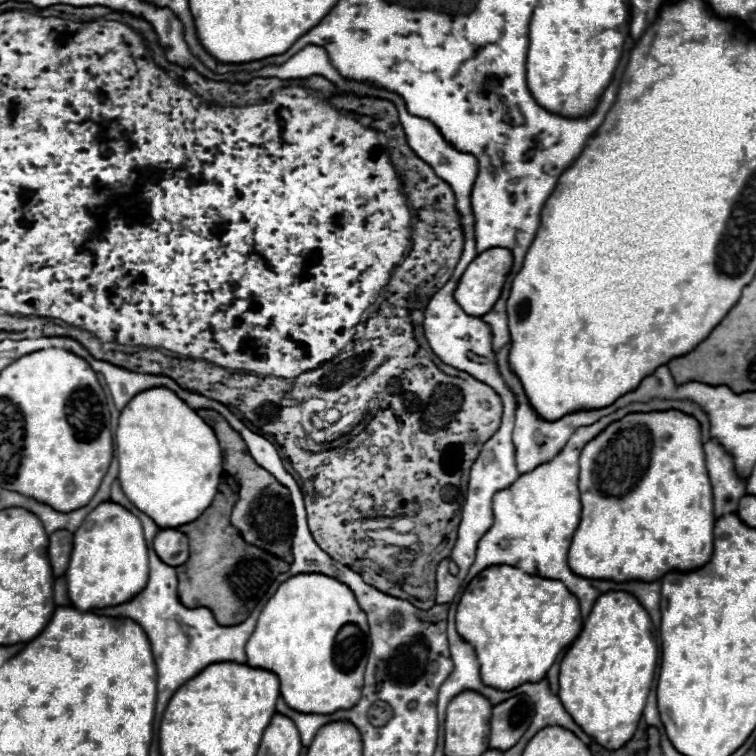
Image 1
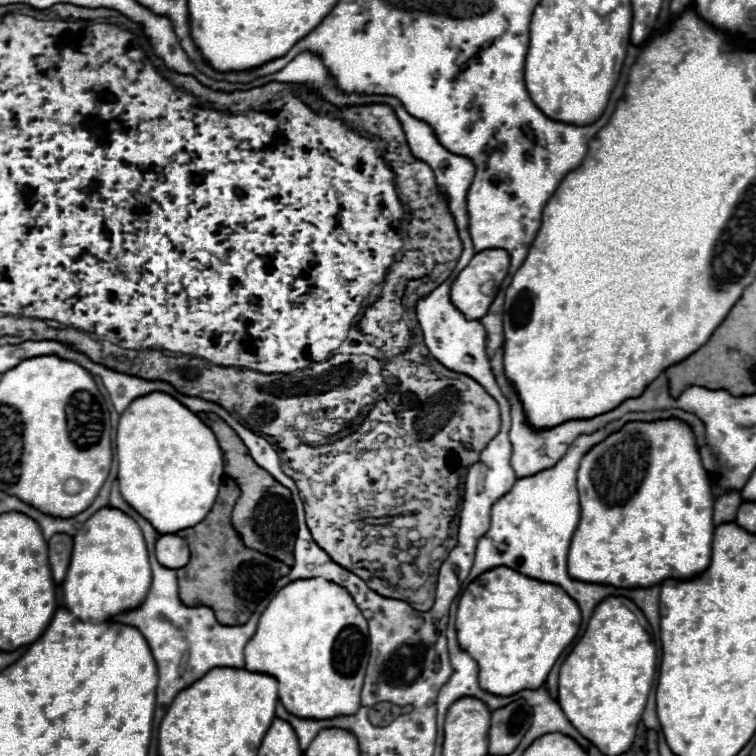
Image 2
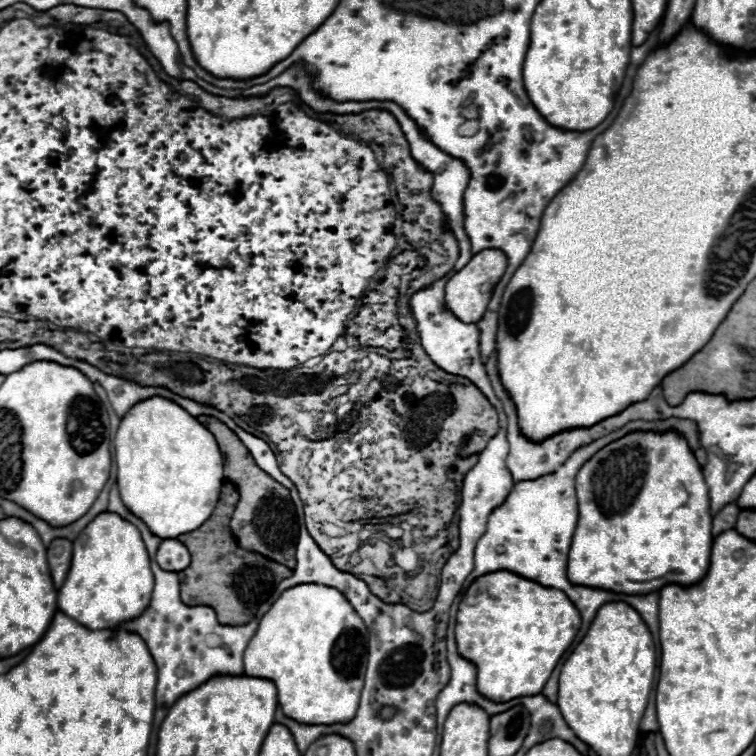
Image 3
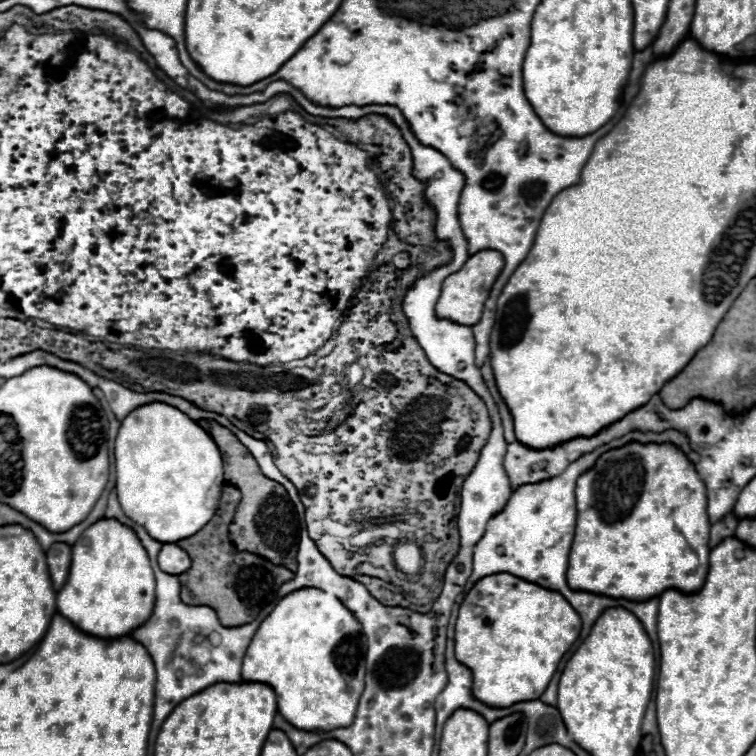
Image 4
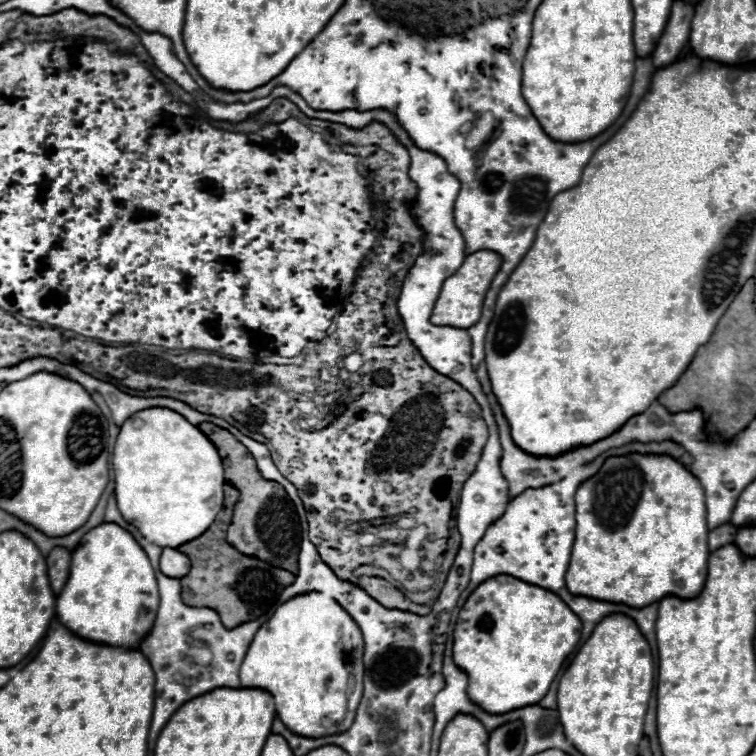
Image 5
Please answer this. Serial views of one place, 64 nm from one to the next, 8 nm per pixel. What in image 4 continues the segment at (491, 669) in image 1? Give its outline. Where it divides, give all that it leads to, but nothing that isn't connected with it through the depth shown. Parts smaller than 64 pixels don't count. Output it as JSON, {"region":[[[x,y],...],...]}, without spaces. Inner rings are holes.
{"region":[[[508,572],[478,580],[460,604],[456,620],[456,658],[472,670],[472,692],[486,704],[514,704],[520,700],[540,698],[558,668],[562,656],[570,650],[580,634],[582,622],[570,602],[554,590],[546,590],[534,582],[526,582]]]}

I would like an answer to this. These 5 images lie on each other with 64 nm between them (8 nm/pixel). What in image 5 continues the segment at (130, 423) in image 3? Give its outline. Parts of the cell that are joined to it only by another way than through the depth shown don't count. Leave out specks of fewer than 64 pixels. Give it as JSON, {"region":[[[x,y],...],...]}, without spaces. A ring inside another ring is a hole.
{"region":[[[146,408],[132,414],[116,438],[114,456],[116,502],[124,520],[134,524],[150,542],[176,548],[200,536],[222,508],[222,458],[208,436],[170,408]]]}

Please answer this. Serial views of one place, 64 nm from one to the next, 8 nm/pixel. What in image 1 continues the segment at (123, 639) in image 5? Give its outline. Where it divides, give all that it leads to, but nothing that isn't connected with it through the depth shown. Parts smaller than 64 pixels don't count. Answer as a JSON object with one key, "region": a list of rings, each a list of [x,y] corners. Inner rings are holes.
{"region":[[[116,502],[98,504],[74,532],[74,548],[66,570],[68,598],[80,612],[116,606],[130,600],[148,580],[148,546],[140,520]]]}

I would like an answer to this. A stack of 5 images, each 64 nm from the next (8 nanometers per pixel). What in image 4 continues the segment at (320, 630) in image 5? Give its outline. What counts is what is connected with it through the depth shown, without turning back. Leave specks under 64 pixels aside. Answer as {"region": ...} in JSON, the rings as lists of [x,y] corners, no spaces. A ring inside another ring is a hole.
{"region":[[[300,588],[286,594],[256,630],[244,660],[242,680],[264,682],[274,688],[278,712],[300,730],[330,730],[352,724],[366,674],[366,636],[358,618],[338,600],[320,588]]]}

